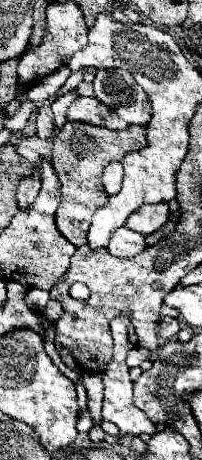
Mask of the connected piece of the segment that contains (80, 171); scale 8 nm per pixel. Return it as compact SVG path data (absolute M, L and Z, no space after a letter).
M66 123L60 131L56 131L52 139L52 167L62 183L62 203L56 211L58 231L74 245L86 245L86 235L90 227L90 219L96 209L106 205L108 193L100 183L100 175L106 165L114 161L122 161L124 155L138 151L146 145L144 127L128 127L124 131L110 131L104 127L94 127L88 123Z

